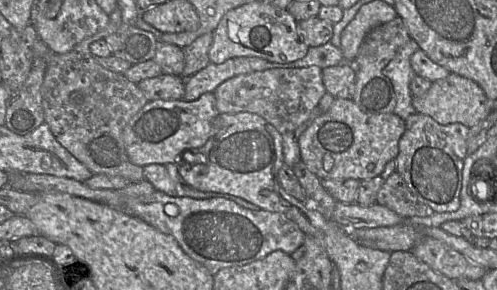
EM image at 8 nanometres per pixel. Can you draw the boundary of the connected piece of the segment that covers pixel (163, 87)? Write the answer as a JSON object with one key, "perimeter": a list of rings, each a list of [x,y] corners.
{"perimeter":[[[161,74],[140,81],[138,87],[148,101],[179,100],[185,93],[185,79],[179,75]]]}

